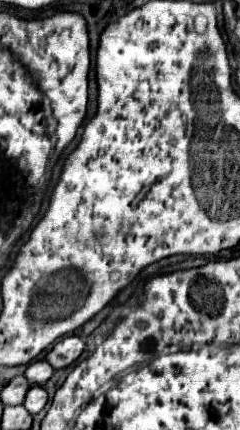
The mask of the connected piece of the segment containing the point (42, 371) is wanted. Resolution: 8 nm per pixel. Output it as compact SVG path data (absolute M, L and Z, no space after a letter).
M43 359L43 361L33 361L29 367L27 367L27 371L25 371L25 377L29 379L29 383L31 385L43 385L43 383L47 383L49 379L51 379L51 375L53 375L53 367Z

